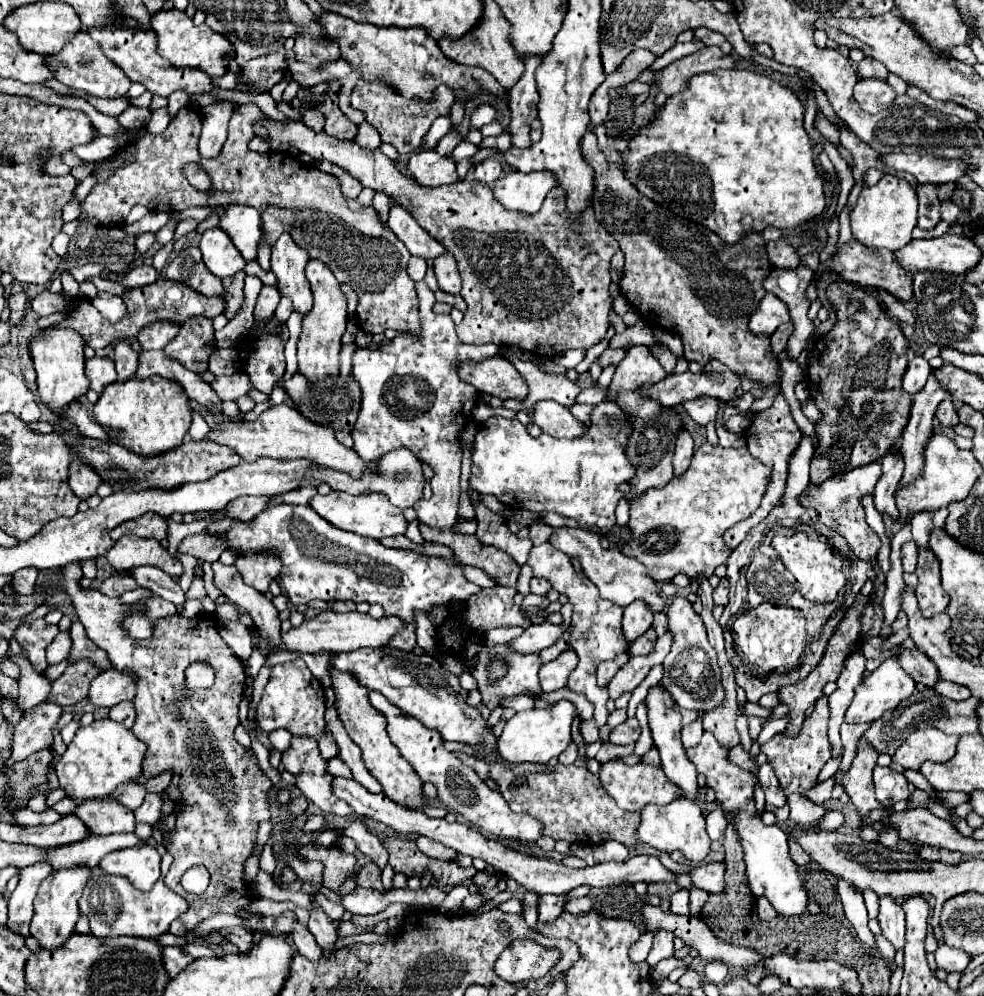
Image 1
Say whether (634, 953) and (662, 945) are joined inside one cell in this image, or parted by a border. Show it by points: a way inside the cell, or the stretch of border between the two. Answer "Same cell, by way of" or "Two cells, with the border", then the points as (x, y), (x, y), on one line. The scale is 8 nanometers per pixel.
Two cells, with the border (646, 961), (647, 956), (651, 951), (651, 948), (653, 948), (653, 940), (655, 938), (655, 933)

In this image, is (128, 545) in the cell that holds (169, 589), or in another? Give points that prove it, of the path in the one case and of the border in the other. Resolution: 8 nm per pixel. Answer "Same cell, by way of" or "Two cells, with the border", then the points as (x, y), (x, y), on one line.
Two cells, with the border (129, 571), (130, 569), (136, 568), (137, 566), (149, 565), (161, 568), (163, 572), (166, 572), (169, 576), (174, 577)

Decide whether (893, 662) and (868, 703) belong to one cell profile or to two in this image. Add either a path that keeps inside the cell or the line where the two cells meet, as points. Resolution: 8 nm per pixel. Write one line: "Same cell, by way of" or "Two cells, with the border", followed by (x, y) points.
Same cell, by way of (880, 683)

